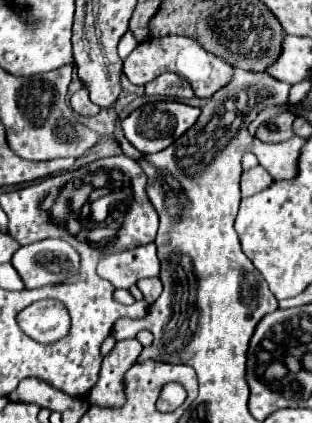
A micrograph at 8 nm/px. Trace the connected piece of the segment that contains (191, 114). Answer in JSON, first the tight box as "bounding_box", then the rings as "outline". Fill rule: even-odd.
{"bounding_box":[121,102,199,154],"outline":[[[153,102],[153,104],[145,104],[137,110],[133,110],[123,122],[121,128],[125,132],[125,138],[143,154],[155,154],[167,146],[171,146],[179,136],[183,136],[199,118],[199,108],[181,104],[181,102]]]}

